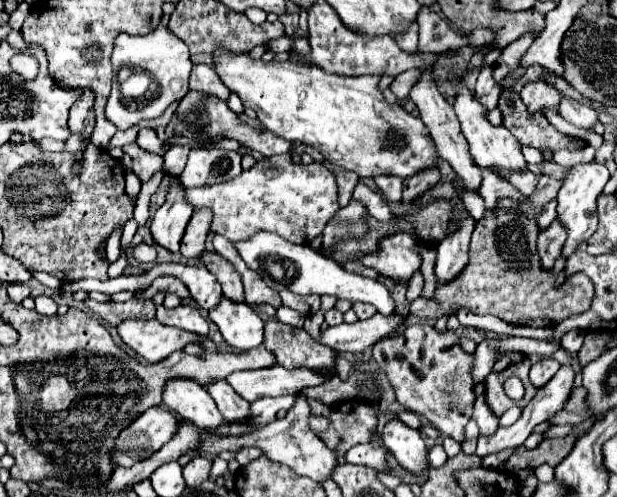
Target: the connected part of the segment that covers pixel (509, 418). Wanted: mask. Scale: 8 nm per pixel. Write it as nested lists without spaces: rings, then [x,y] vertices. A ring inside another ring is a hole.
[[[514,406],[507,410],[499,421],[500,427],[508,427],[514,424],[522,414],[522,409],[519,406]]]

